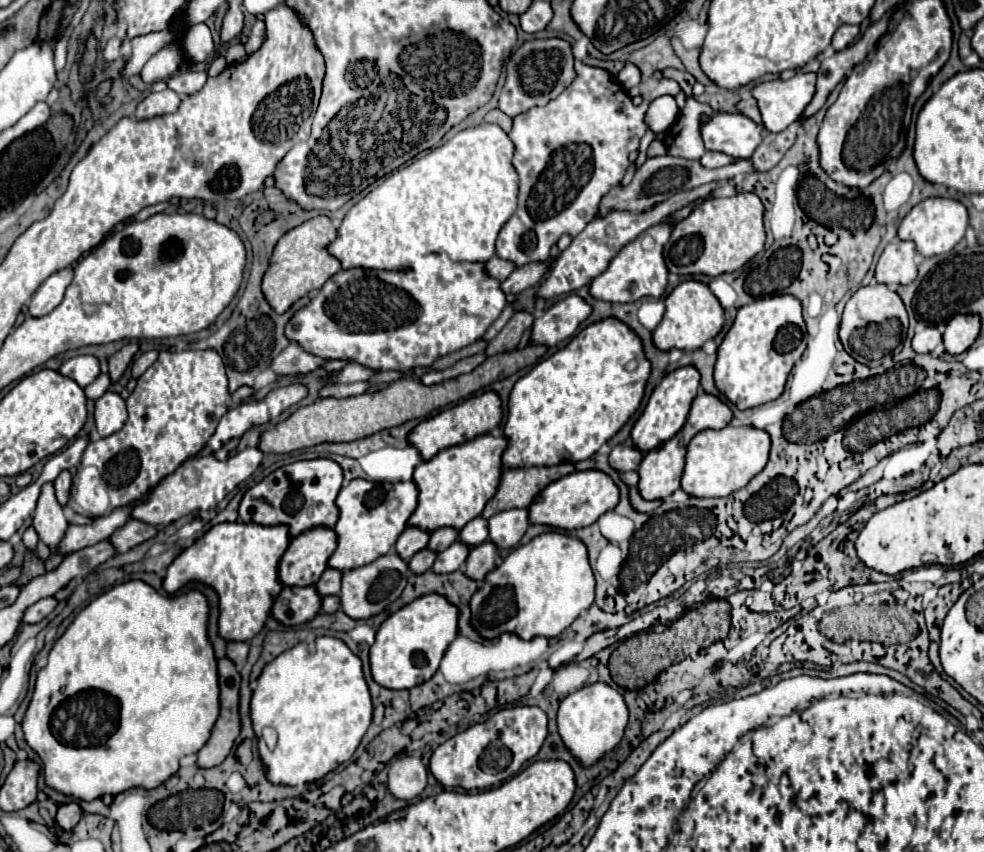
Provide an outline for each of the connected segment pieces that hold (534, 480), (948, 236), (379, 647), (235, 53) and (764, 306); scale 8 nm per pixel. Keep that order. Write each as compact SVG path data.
M558 464L558 466L532 466L518 470L504 470L500 476L498 490L494 498L486 504L482 516L490 518L496 512L512 510L512 508L528 508L534 496L546 488L550 482L574 472L574 464Z
M926 198L906 214L906 218L898 228L898 238L912 240L916 244L916 252L922 258L930 258L950 252L964 238L966 226L968 226L968 212L962 202L948 198Z
M440 594L420 596L408 606L394 612L376 632L376 642L370 648L372 678L390 690L408 690L428 678L440 666L440 660L458 634L458 608L450 606Z
M234 42L226 48L226 60L228 62L242 62L242 58L246 58L246 50L240 42Z
M766 296L742 306L732 328L718 346L714 366L716 388L740 410L776 400L784 390L792 366L802 356L806 342L802 304L794 296Z

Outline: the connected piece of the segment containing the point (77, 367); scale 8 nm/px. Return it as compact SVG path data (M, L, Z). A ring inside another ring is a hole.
M74 356L60 366L60 372L72 378L80 388L86 388L100 374L100 360L96 356Z

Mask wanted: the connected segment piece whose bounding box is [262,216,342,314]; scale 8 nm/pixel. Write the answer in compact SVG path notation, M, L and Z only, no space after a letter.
M316 216L316 218L296 226L294 230L286 232L278 240L274 254L270 258L270 268L266 270L264 280L262 280L264 298L278 314L284 314L294 302L304 298L310 290L322 288L330 276L340 272L340 268L342 268L340 262L326 250L334 238L336 238L336 230L334 230L330 218Z

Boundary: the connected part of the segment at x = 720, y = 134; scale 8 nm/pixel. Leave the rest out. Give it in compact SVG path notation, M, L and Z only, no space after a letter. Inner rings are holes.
M718 112L710 122L702 124L700 134L706 150L724 152L732 158L750 158L762 142L764 126L744 114Z

